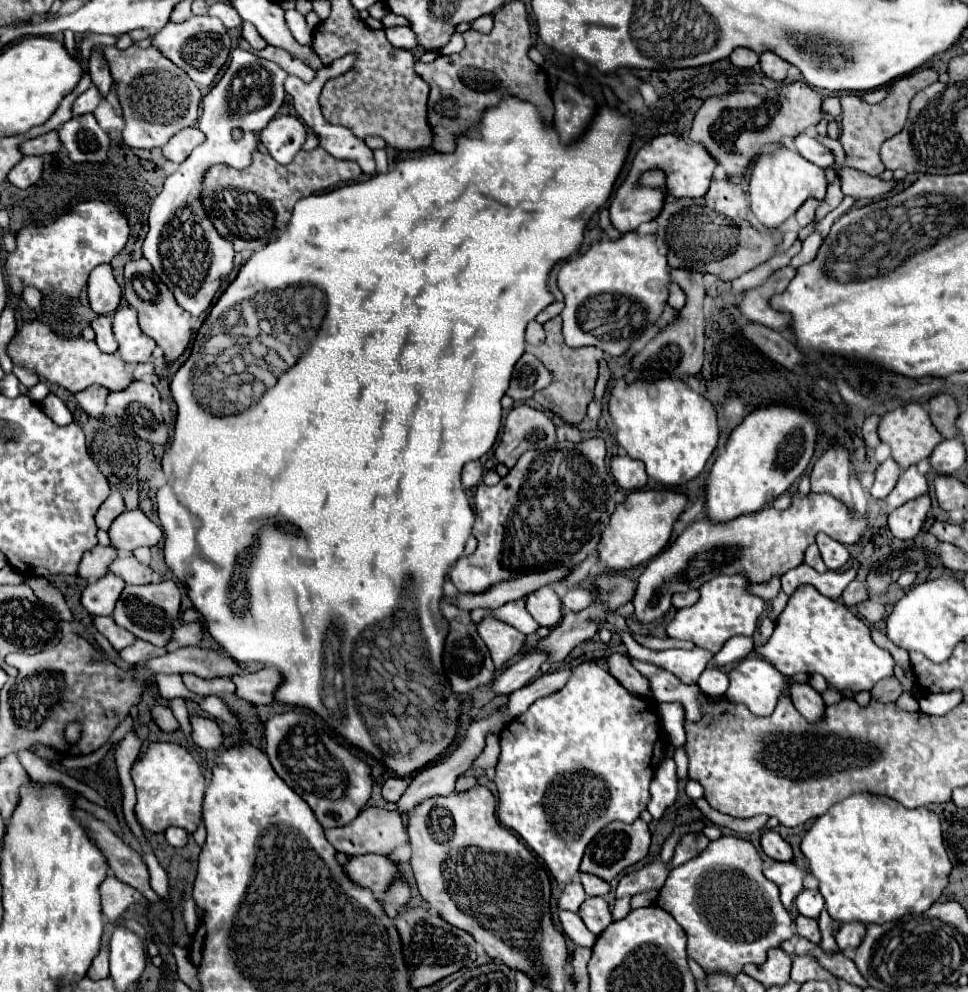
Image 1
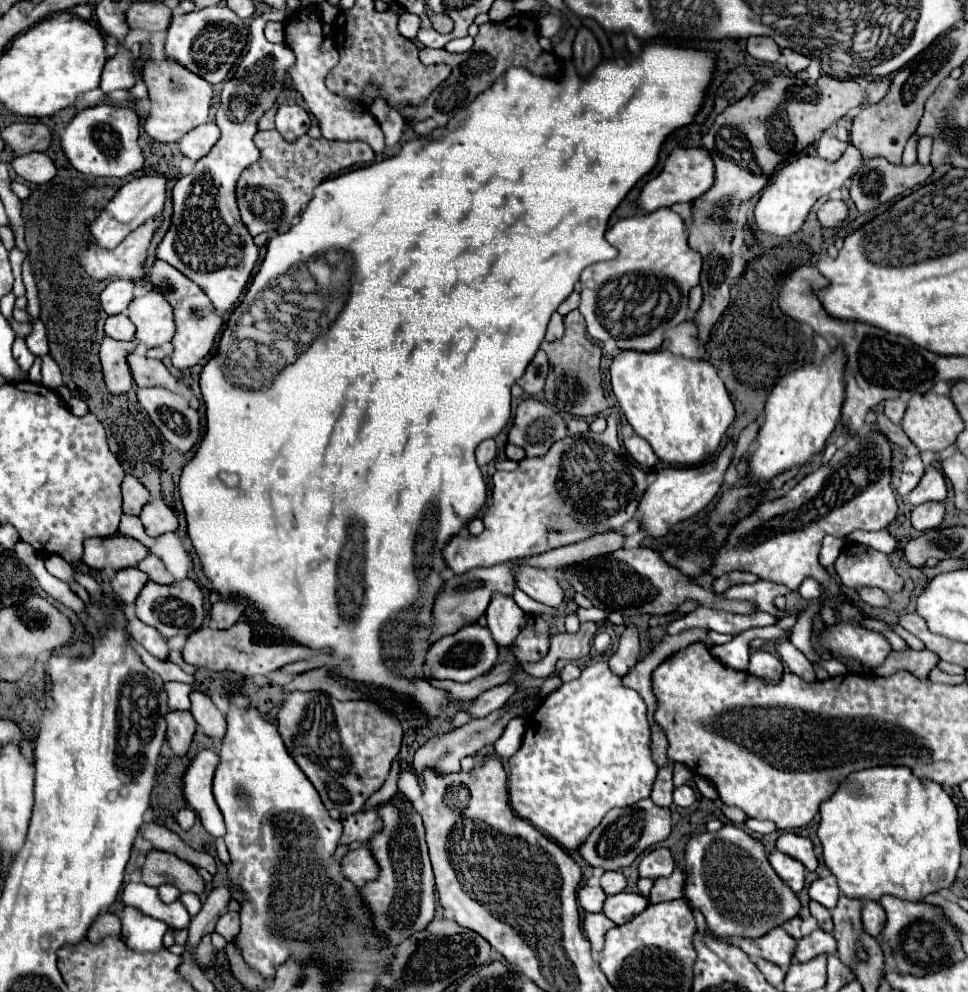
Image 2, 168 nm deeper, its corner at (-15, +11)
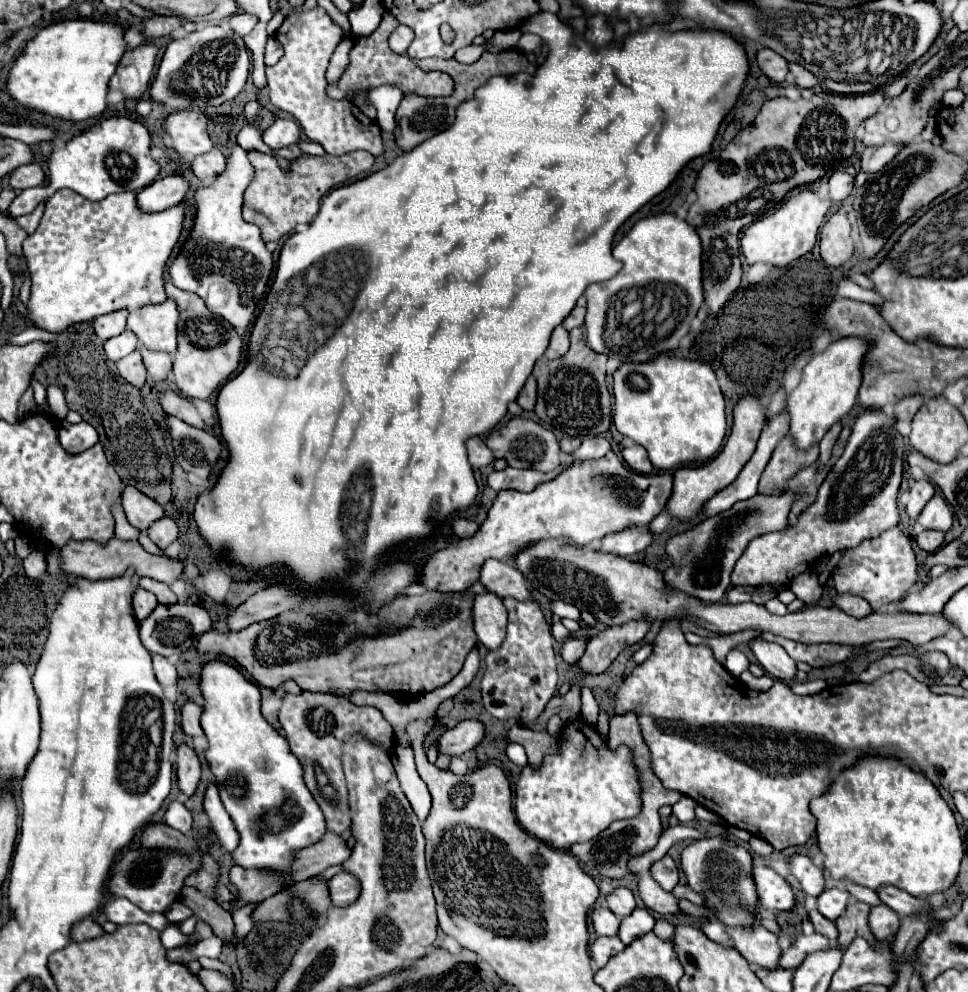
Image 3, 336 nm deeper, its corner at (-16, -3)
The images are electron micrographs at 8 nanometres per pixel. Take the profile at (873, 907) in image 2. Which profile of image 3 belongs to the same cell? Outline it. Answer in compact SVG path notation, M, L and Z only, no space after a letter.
M882 904L882 906L872 908L868 924L870 924L870 930L876 936L876 940L886 942L898 932L900 916L896 916L896 912L892 912L886 904Z

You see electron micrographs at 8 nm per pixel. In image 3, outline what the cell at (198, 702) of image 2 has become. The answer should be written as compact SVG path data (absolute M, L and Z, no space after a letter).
M186 702L182 706L182 730L188 736L204 736L200 726L200 716L202 716L202 706L194 702Z

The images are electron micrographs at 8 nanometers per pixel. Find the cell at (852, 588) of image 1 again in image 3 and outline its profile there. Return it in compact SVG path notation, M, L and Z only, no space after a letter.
M890 528L882 536L864 540L860 546L846 550L844 558L836 564L832 578L838 594L856 594L870 602L872 608L886 606L894 600L902 600L916 582L916 556L908 536L900 528Z

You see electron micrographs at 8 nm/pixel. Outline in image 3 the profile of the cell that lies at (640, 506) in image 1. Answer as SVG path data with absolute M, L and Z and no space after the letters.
M744 396L734 408L734 426L732 426L732 432L730 432L730 436L726 440L726 446L708 464L690 466L690 468L678 468L674 472L672 496L668 498L664 510L670 512L670 516L674 516L680 522L692 520L692 516L698 516L702 512L706 500L710 500L716 492L720 492L728 484L732 484L736 480L736 476L740 474L740 470L744 468L744 464L750 460L750 456L756 450L756 442L760 438L764 420L766 420L766 414L764 414L764 410L760 406L760 400L756 396Z

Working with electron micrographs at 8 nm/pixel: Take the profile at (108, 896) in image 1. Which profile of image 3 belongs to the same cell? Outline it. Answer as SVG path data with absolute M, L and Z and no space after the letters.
M182 902L170 904L170 906L168 906L168 912L164 912L164 914L166 914L166 918L168 918L170 922L182 922L182 920L186 920L186 918L192 916L192 912L190 912Z

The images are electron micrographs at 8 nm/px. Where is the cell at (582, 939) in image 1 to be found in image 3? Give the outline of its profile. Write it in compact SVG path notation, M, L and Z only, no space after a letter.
M600 936L590 946L590 954L592 954L594 962L598 964L598 968L602 968L606 964L606 960L610 960L610 956L614 956L616 952L622 952L624 948L626 946L620 942L618 936Z

